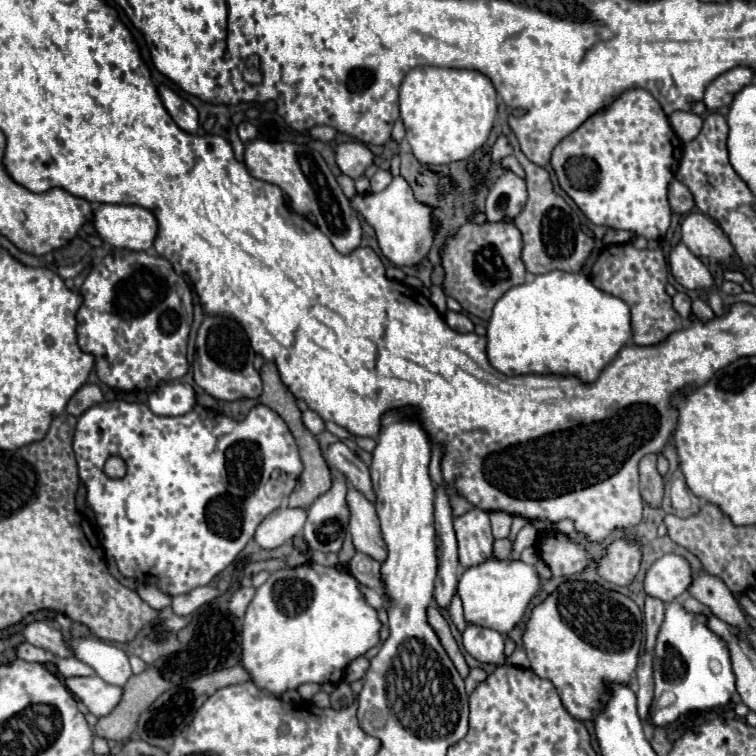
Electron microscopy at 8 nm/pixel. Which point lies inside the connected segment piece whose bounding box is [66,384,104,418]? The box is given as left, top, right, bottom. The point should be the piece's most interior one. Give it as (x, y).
(89, 395)

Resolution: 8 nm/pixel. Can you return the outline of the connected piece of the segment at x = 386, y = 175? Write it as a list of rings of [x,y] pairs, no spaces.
[[[376,170],[376,174],[370,178],[372,192],[382,192],[390,182],[392,182],[392,174],[390,174],[390,172],[386,172],[386,170]]]

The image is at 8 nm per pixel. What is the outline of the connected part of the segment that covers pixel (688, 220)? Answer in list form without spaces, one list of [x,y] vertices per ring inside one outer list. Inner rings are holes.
[[[690,212],[682,222],[682,242],[696,256],[730,260],[734,256],[734,248],[722,228],[702,212]]]

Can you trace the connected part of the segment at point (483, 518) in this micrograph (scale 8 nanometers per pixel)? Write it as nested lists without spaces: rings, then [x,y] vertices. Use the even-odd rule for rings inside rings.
[[[472,508],[464,516],[454,520],[454,530],[458,538],[458,556],[464,568],[472,564],[480,564],[492,558],[494,536],[490,532],[488,512]]]

